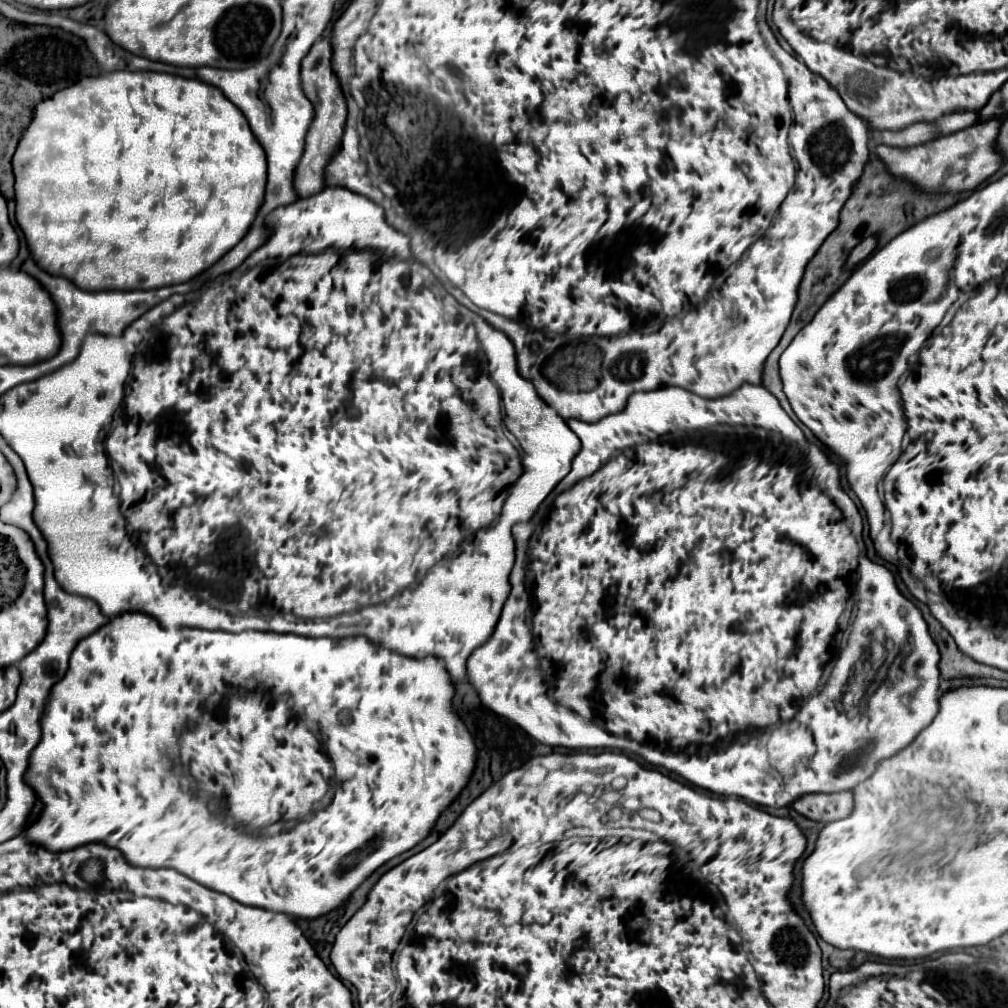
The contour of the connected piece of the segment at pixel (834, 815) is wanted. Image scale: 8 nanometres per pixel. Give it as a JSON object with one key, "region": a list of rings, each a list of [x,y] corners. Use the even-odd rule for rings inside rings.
{"region":[[[809,794],[793,806],[799,814],[817,820],[817,822],[835,822],[843,820],[853,812],[853,794]]]}

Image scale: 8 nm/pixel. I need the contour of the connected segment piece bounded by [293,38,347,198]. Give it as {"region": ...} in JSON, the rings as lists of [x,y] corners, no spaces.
{"region":[[[323,38],[323,40],[313,44],[311,52],[301,62],[301,88],[303,88],[303,94],[309,98],[309,102],[315,108],[315,118],[309,126],[307,136],[305,136],[303,156],[297,164],[297,168],[295,168],[293,188],[295,188],[295,194],[299,198],[313,196],[313,194],[317,194],[319,190],[325,188],[323,186],[323,166],[327,166],[327,162],[331,160],[331,154],[335,154],[335,150],[339,148],[339,138],[343,134],[343,126],[345,126],[345,118],[347,118],[345,96],[341,92],[339,80],[331,72],[331,62],[329,60],[331,60],[329,38]]]}

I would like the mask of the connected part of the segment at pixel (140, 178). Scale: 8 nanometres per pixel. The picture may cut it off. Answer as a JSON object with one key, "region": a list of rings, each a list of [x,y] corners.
{"region":[[[109,72],[109,74],[103,74],[103,76],[87,76],[87,78],[81,78],[79,82],[75,82],[73,86],[67,86],[67,88],[55,92],[51,98],[39,102],[35,106],[33,120],[23,130],[21,140],[17,144],[17,150],[13,154],[15,200],[17,200],[15,218],[17,218],[17,224],[27,238],[29,252],[33,254],[33,260],[37,262],[37,266],[41,270],[45,270],[47,274],[65,276],[67,280],[75,282],[75,286],[81,288],[81,290],[91,290],[91,292],[99,292],[99,290],[155,290],[159,286],[181,284],[181,282],[189,282],[191,278],[199,276],[203,270],[213,266],[221,256],[225,256],[239,242],[239,238],[243,238],[243,234],[247,234],[247,226],[251,226],[251,218],[255,218],[255,210],[259,210],[259,202],[263,202],[263,186],[267,182],[267,162],[265,160],[267,158],[263,154],[263,148],[255,142],[255,136],[251,134],[251,128],[247,126],[247,120],[243,118],[243,114],[239,114],[239,110],[235,110],[235,106],[231,106],[231,102],[227,102],[223,98],[223,94],[219,94],[219,90],[215,90],[213,86],[207,86],[205,82],[181,78],[181,76],[173,76],[173,74],[159,74],[159,72]]]}

